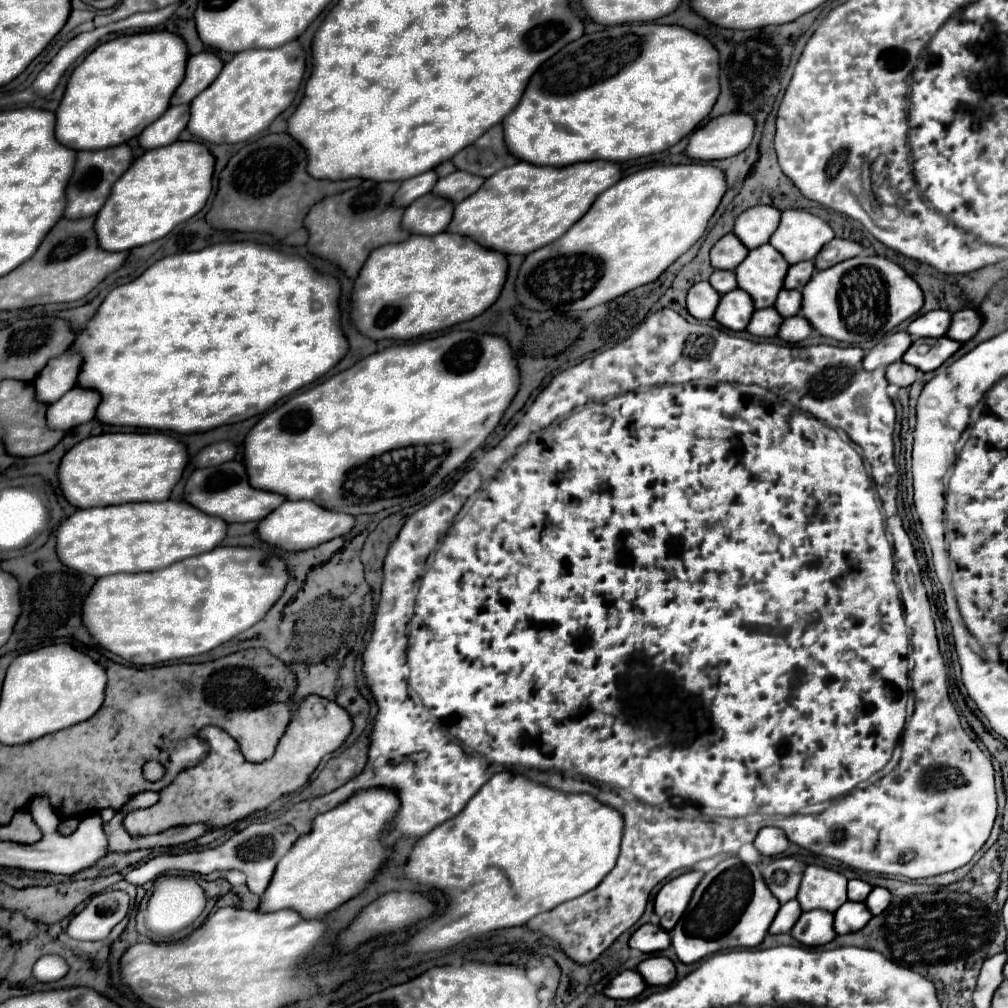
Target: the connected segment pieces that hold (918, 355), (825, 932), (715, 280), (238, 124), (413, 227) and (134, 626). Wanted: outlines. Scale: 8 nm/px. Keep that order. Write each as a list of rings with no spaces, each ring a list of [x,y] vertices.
[[[948,336],[920,338],[920,340],[912,342],[912,346],[902,356],[902,360],[922,372],[932,372],[932,370],[940,368],[958,348],[960,348],[960,344],[956,340],[950,340]]]
[[[802,912],[790,934],[804,946],[822,946],[836,936],[832,922],[832,912]]]
[[[714,270],[708,282],[712,284],[712,288],[718,294],[726,294],[736,288],[736,276],[734,276],[734,272],[728,272],[728,270]]]
[[[294,40],[274,50],[246,50],[224,64],[218,78],[190,102],[186,130],[202,142],[236,144],[252,138],[292,102],[304,76],[304,50]]]
[[[424,194],[422,198],[414,200],[402,218],[402,228],[410,230],[410,234],[432,236],[444,232],[446,224],[450,224],[452,216],[452,202],[442,200],[436,194]]]
[[[214,548],[200,556],[180,560],[164,570],[142,574],[112,574],[98,578],[86,604],[82,604],[82,624],[92,640],[104,650],[138,666],[180,660],[210,652],[254,626],[274,606],[288,582],[284,562],[270,550],[258,548]]]

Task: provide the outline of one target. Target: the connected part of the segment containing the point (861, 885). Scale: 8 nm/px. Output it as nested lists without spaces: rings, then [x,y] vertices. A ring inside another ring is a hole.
[[[850,880],[848,882],[848,900],[852,902],[864,902],[866,896],[870,894],[872,886],[866,884],[864,880]]]

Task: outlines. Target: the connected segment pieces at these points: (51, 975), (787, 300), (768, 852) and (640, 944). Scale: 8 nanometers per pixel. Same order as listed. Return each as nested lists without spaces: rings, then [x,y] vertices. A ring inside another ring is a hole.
[[[48,954],[48,956],[42,956],[36,960],[34,968],[32,968],[32,974],[38,982],[56,982],[60,978],[64,978],[68,974],[68,964],[62,956],[56,956],[56,954]]]
[[[782,290],[778,294],[778,300],[774,302],[774,308],[782,318],[790,318],[800,312],[800,302],[802,302],[802,294],[798,290]]]
[[[768,826],[768,828],[762,828],[758,832],[758,836],[754,840],[754,846],[764,856],[776,856],[776,854],[782,854],[790,846],[790,842],[786,840],[786,836],[780,828]]]
[[[642,924],[628,940],[630,948],[636,948],[640,952],[652,954],[652,952],[662,952],[670,946],[670,936],[664,928],[656,926],[656,924]]]

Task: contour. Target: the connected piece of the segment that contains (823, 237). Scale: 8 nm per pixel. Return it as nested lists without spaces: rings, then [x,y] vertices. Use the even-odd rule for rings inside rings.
[[[784,210],[780,226],[770,236],[770,244],[788,264],[814,260],[824,244],[834,238],[832,228],[818,216],[804,210]]]

